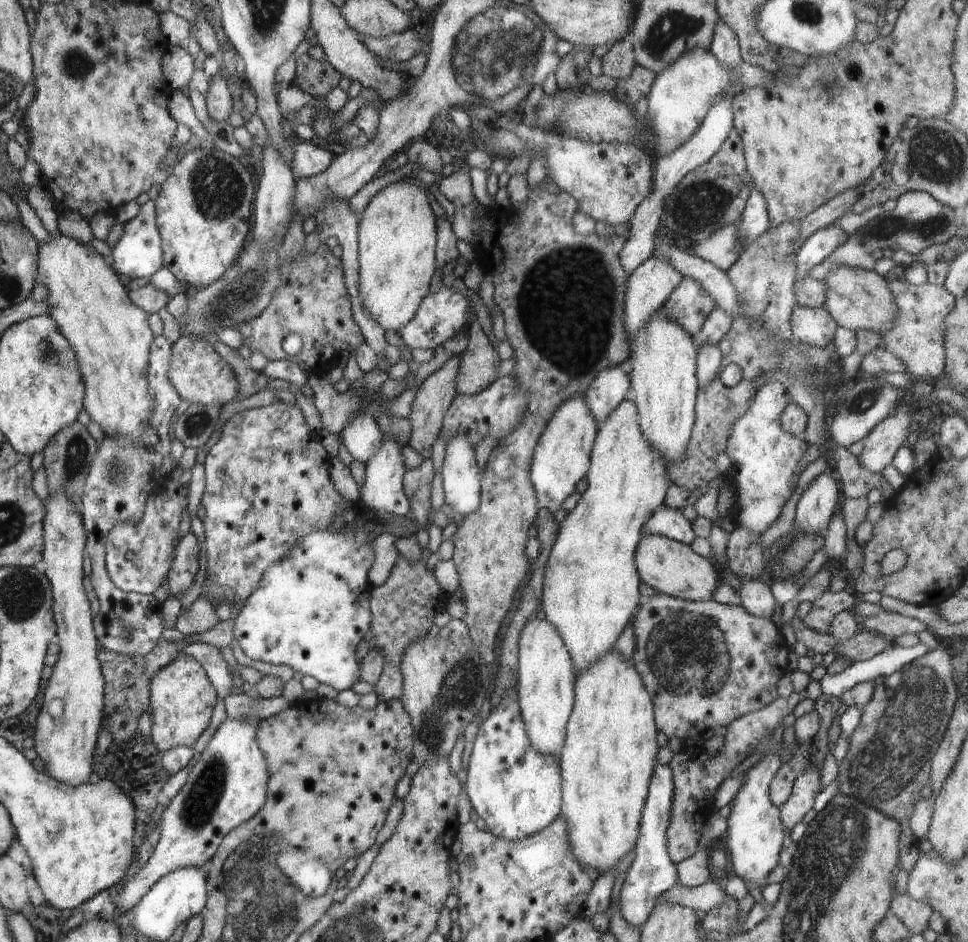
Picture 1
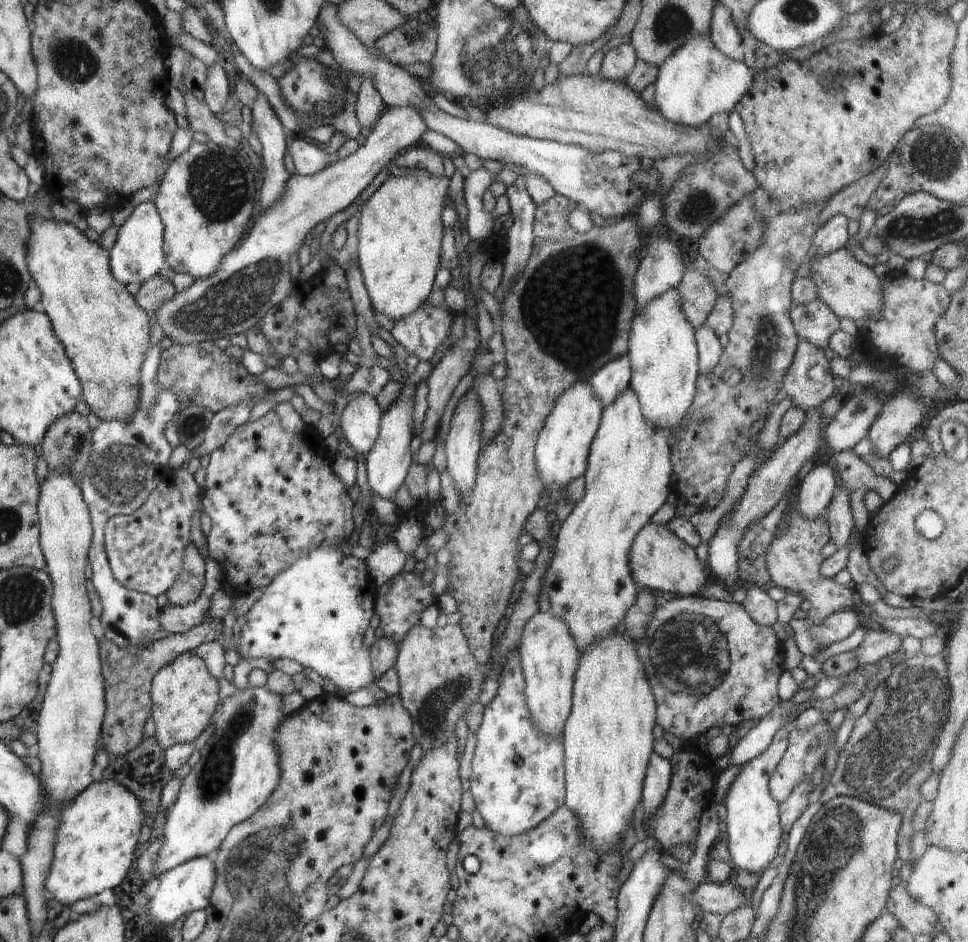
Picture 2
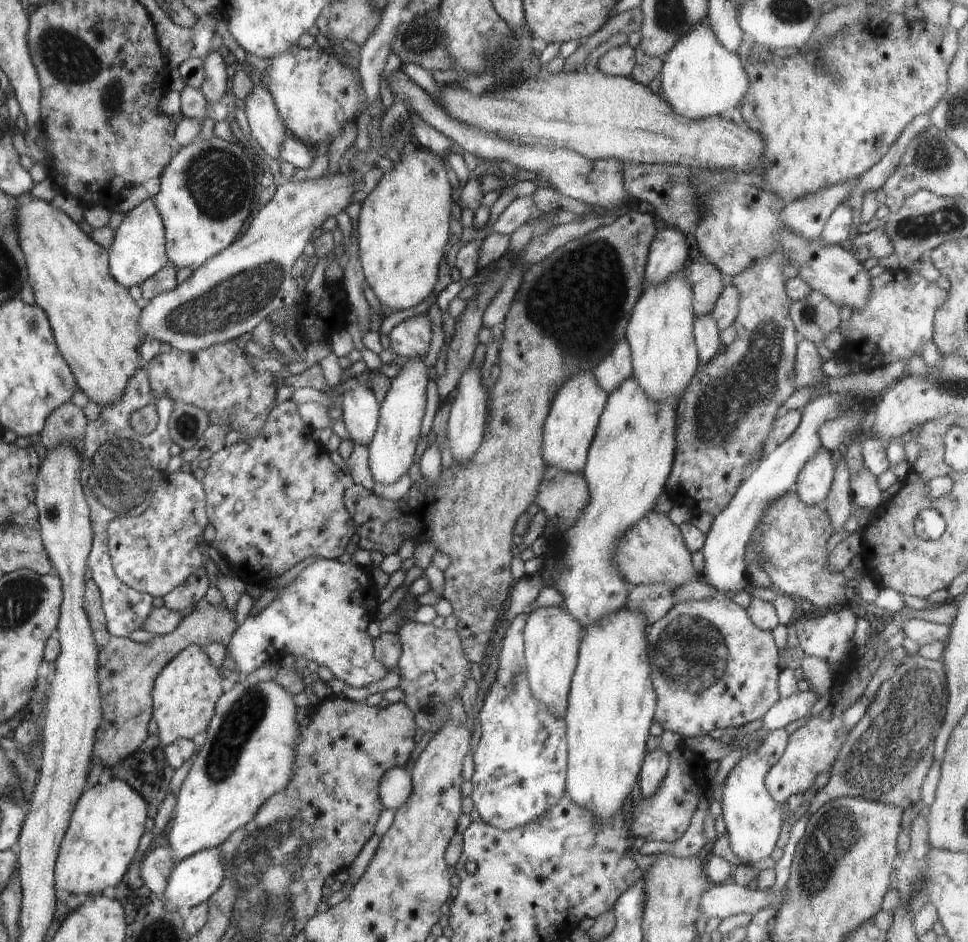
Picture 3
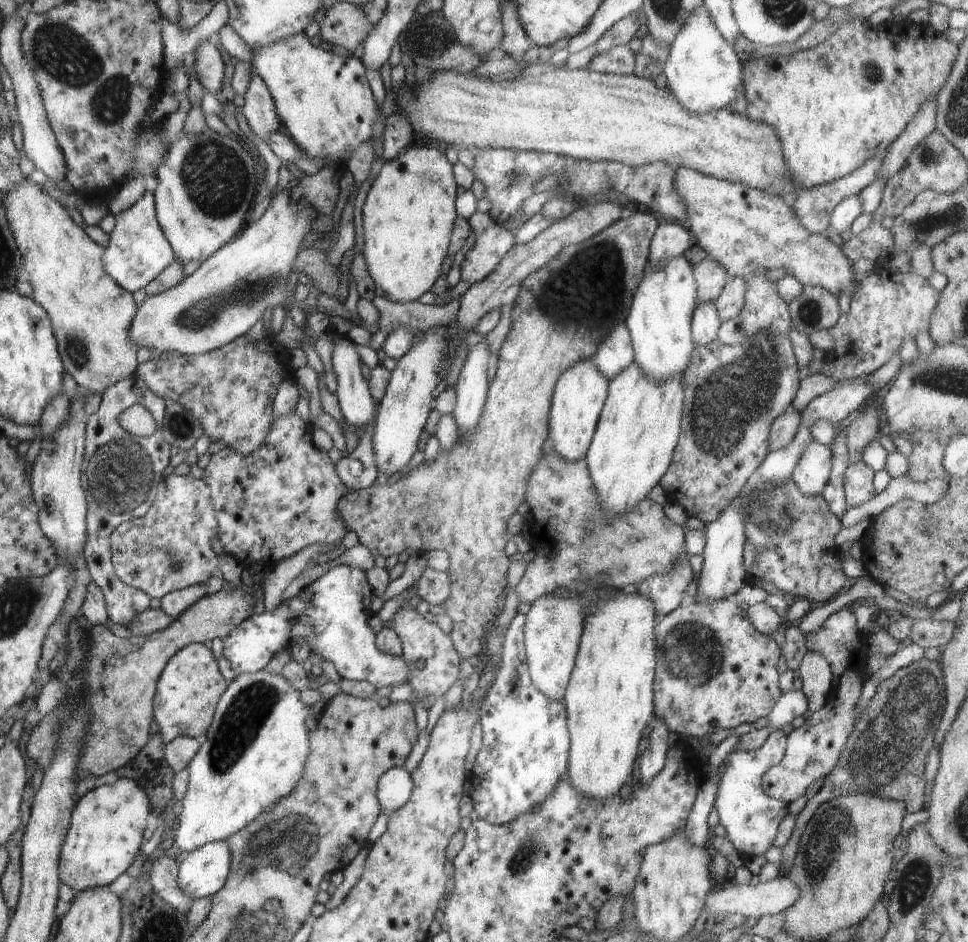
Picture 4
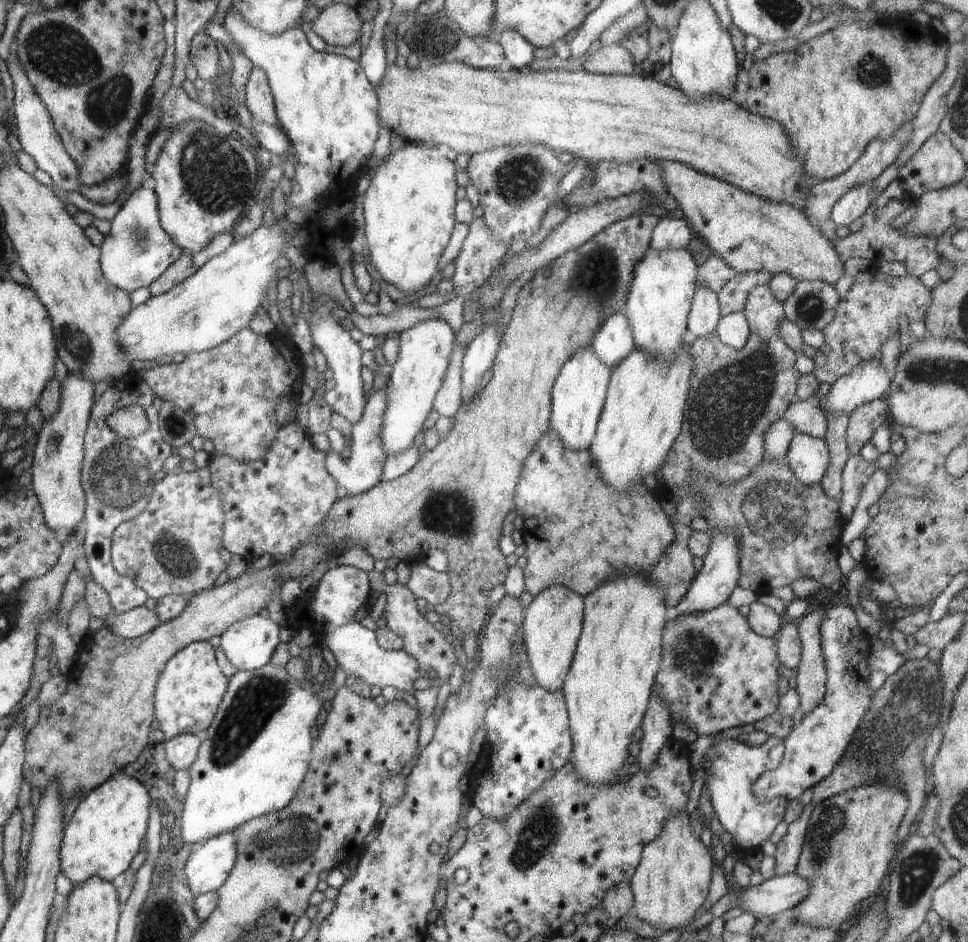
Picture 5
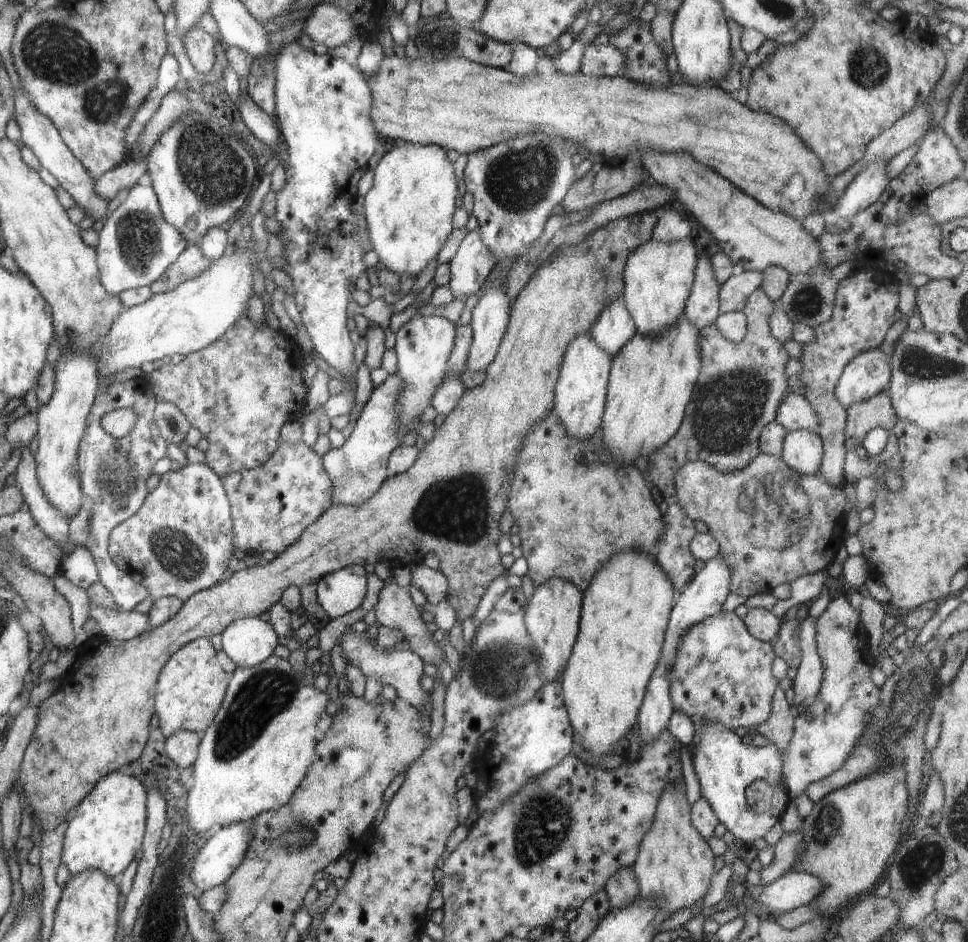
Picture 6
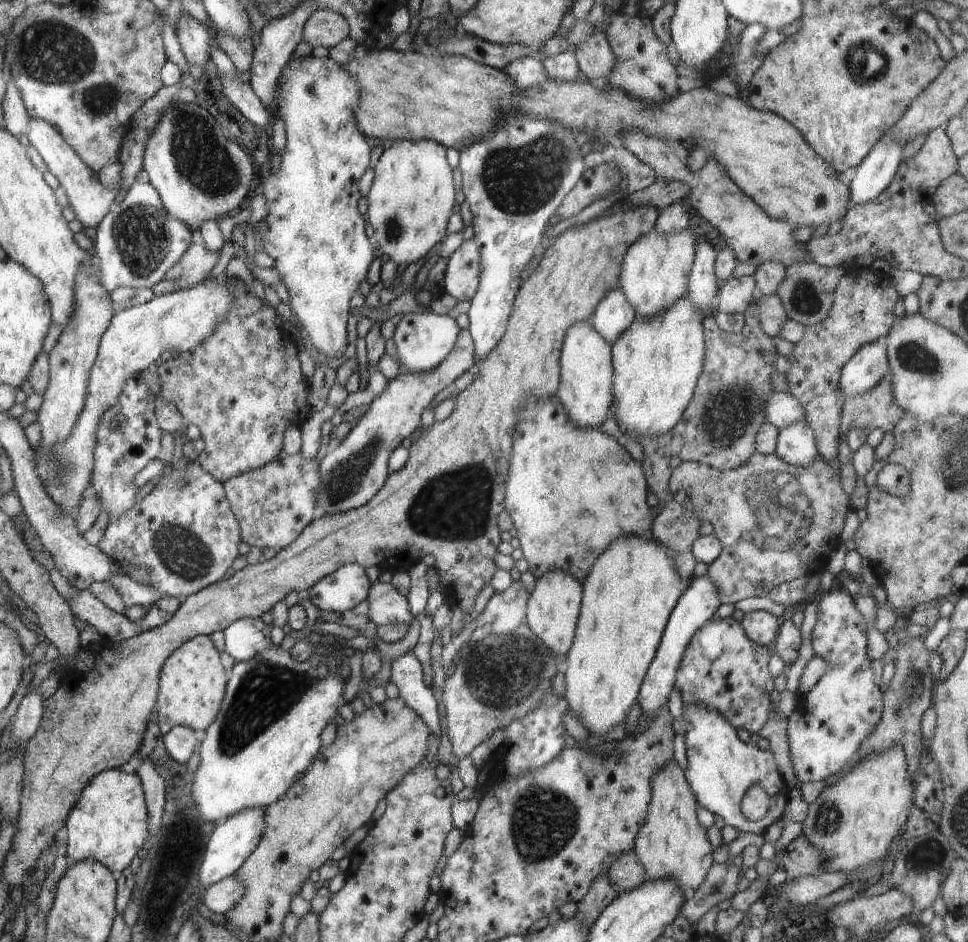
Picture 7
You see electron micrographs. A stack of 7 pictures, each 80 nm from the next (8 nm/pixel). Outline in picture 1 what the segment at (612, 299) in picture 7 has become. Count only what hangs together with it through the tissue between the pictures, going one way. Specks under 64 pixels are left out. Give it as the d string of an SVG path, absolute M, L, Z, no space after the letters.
M625 365L600 372L600 376L590 384L584 398L599 425L604 424L606 418L620 406L620 402L626 399L629 387L629 374Z

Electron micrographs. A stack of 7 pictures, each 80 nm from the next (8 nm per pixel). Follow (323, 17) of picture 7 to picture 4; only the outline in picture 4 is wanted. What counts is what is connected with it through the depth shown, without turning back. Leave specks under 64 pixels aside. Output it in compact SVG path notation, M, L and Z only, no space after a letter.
M339 2L327 8L319 22L318 34L322 40L353 52L372 28L373 24L366 19L361 6Z

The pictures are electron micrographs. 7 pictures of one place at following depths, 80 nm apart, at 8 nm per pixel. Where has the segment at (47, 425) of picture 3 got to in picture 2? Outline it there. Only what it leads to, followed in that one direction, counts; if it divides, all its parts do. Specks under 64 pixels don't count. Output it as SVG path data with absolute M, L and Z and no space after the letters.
M74 411L54 420L42 440L42 450L50 471L70 471L79 482L90 456L90 426L86 417Z

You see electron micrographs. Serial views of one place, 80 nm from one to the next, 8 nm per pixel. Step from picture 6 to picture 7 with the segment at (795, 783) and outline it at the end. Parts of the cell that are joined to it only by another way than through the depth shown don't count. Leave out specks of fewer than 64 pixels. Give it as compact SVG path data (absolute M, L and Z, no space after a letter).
M819 590L815 604L817 620L812 631L812 650L827 662L826 672L820 680L798 699L794 712L787 720L787 741L793 767L800 786L810 781L824 781L850 765L850 759L861 747L862 741L872 734L883 713L883 694L874 681L872 661L868 654L867 624L857 609L853 597L840 590Z

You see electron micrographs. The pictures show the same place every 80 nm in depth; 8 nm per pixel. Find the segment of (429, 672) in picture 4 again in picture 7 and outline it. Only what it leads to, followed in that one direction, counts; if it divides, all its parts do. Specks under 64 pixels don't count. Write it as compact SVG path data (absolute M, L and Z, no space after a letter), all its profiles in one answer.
M378 580L371 584L367 601L370 620L377 627L391 626L394 623L410 626L414 618L408 599L392 583Z

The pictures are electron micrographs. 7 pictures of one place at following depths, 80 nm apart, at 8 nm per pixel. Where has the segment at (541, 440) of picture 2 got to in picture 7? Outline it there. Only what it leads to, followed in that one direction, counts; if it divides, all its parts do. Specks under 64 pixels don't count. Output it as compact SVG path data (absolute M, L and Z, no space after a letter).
M590 319L576 321L566 331L559 361L560 382L556 395L568 418L579 427L600 427L614 400L611 344L593 327Z

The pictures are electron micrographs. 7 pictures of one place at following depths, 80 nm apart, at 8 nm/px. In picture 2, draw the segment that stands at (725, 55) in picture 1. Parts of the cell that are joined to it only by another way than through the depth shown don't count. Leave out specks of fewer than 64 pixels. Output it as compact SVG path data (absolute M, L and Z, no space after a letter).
M716 2L712 11L709 35L716 48L730 58L743 42L739 28L733 21L731 10L718 2Z

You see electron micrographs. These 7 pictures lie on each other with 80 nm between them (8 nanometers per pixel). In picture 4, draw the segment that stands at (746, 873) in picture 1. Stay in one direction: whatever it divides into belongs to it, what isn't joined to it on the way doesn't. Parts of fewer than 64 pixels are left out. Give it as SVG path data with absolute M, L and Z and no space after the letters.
M776 729L771 731L760 748L753 751L732 750L726 762L721 765L722 774L714 807L718 811L719 823L726 829L727 837L745 860L752 856L756 860L765 854L773 844L781 820L788 814L785 802L768 796L761 787L764 773L784 758L786 745L787 735Z

